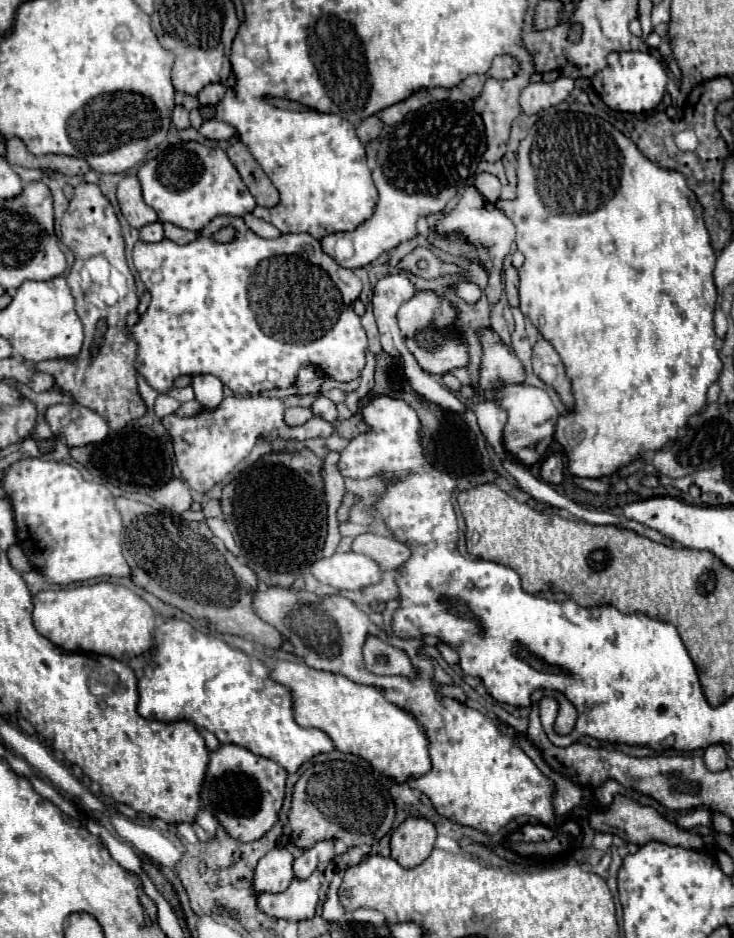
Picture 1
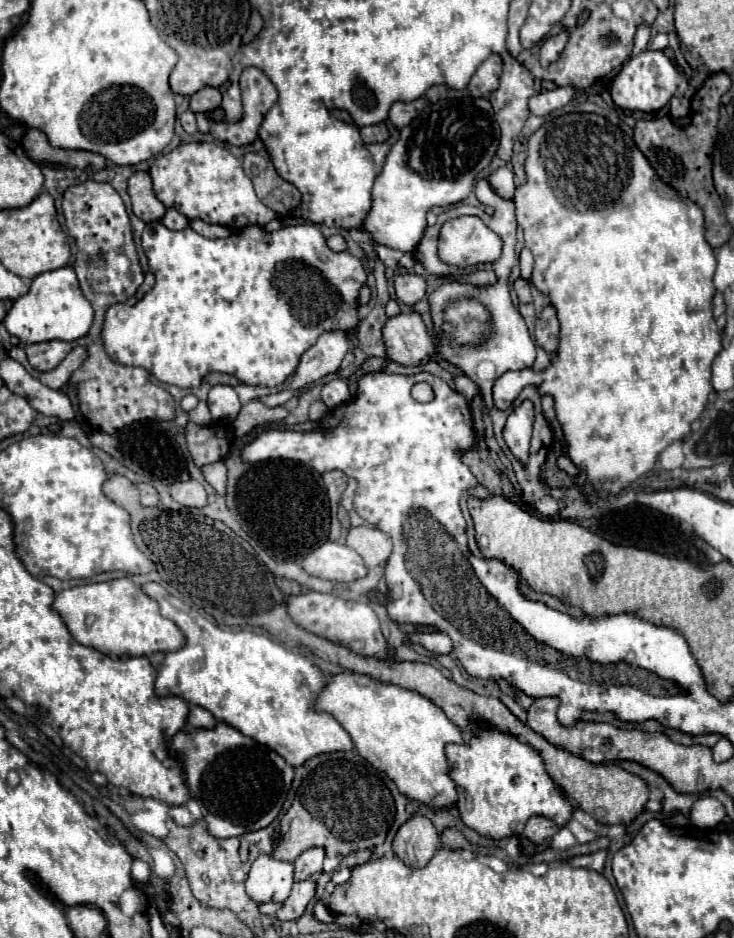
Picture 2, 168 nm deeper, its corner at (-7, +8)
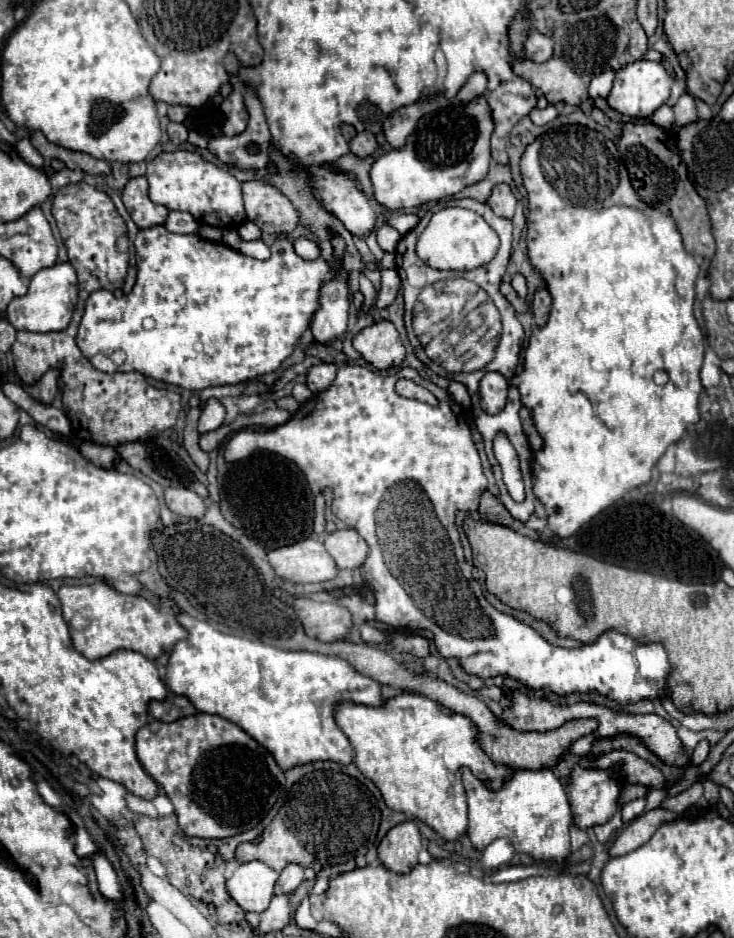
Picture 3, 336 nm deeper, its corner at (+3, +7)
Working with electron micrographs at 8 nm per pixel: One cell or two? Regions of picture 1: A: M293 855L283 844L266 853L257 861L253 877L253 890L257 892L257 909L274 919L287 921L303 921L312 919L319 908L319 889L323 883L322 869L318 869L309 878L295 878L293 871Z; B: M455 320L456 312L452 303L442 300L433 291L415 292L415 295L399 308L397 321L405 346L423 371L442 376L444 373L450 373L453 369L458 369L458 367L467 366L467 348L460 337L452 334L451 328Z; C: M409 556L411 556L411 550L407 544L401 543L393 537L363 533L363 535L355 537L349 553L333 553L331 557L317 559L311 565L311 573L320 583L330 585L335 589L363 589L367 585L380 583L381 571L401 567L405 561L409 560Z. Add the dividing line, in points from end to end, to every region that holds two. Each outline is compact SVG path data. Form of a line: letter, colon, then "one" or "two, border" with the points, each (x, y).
A: two, border (294, 877), (288, 886), (280, 892), (266, 891), (258, 894)
B: one
C: two, border (350, 551), (367, 555), (381, 570)

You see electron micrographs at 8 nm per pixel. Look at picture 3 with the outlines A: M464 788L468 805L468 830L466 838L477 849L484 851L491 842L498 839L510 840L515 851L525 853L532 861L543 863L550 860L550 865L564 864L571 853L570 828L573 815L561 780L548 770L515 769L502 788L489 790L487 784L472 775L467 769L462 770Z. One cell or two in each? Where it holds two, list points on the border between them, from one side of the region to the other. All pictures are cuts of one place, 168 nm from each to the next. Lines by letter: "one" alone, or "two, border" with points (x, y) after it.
A: one

